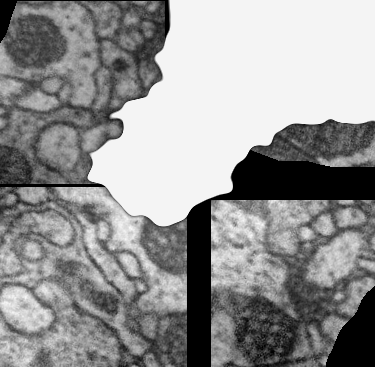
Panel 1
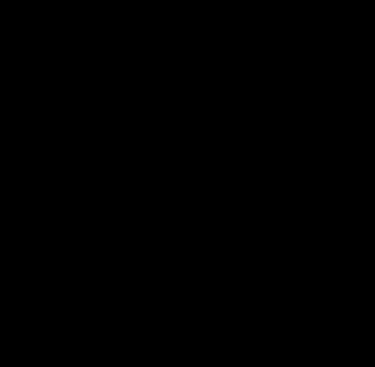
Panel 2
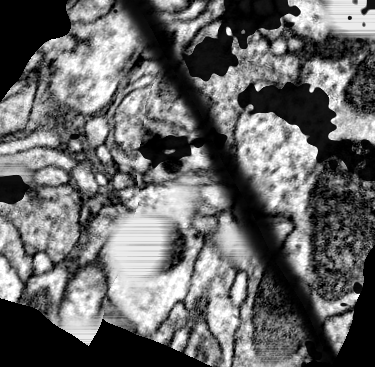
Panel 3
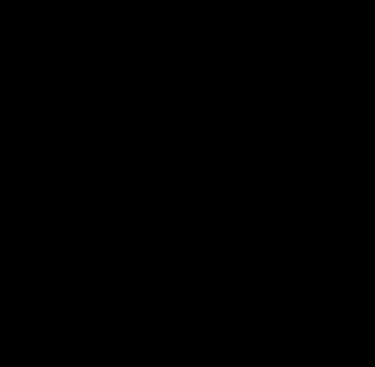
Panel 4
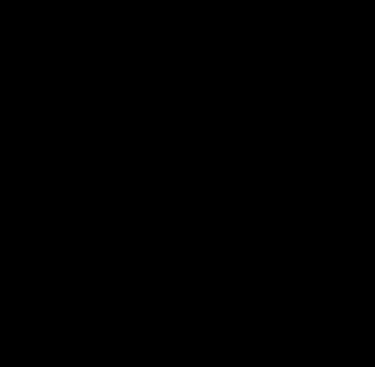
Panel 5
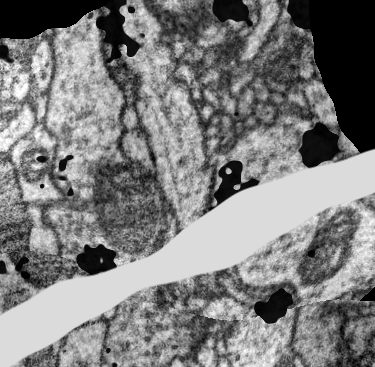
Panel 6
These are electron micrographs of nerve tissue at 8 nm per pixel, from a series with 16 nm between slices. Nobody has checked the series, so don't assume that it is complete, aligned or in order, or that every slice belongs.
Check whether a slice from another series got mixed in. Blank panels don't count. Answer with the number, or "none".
6

